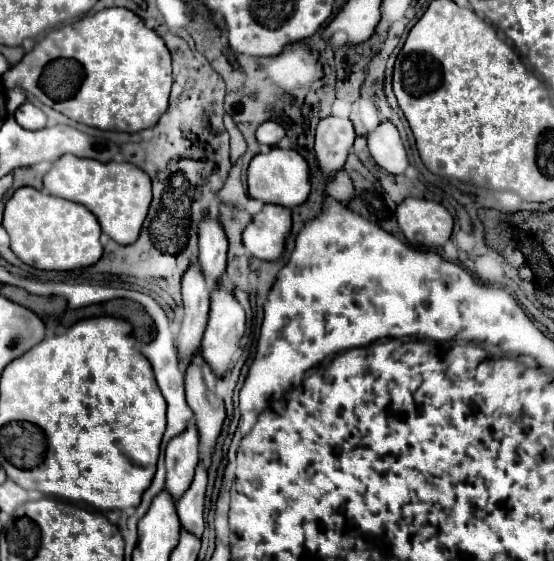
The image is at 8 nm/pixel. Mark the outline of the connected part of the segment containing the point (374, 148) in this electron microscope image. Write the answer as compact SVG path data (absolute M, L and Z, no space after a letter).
M380 122L374 132L368 134L368 150L378 166L390 174L402 174L408 166L406 150L398 128L392 122Z

